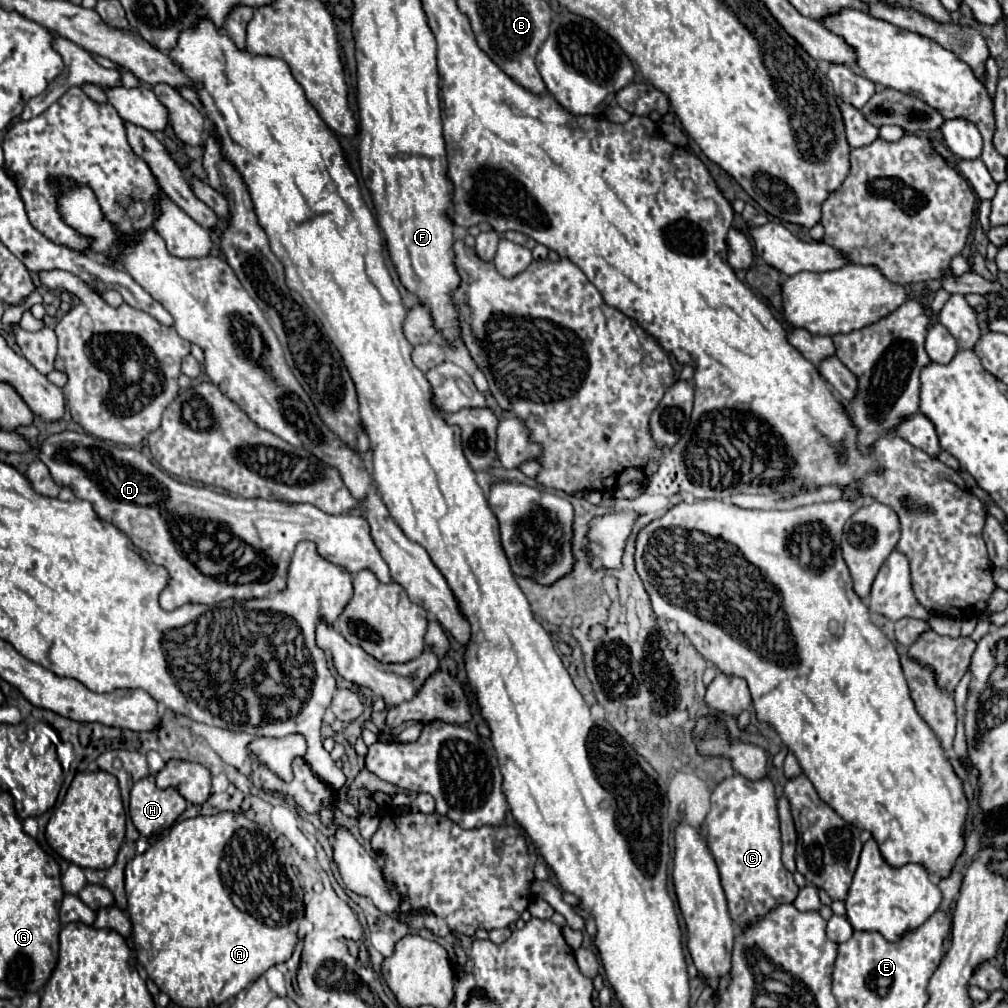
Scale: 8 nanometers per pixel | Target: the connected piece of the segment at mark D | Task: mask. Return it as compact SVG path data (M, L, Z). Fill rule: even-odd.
M60 432L52 434L38 444L38 458L48 466L52 480L58 486L66 486L74 492L76 498L88 500L96 514L118 526L128 538L144 552L150 554L154 564L168 568L170 584L160 594L160 606L164 610L174 610L182 604L216 604L226 598L244 600L244 598L268 598L286 586L286 568L294 554L294 548L302 540L310 540L316 544L318 554L346 568L350 574L360 570L370 570L380 582L392 582L388 564L382 560L376 544L370 538L370 528L366 518L352 514L324 514L312 504L292 504L280 500L264 500L264 498L234 498L228 494L216 494L210 488L200 488L192 484L178 482L176 478L164 474L156 468L140 450L102 444L100 438L92 438L88 434L78 432ZM86 448L96 460L96 470L84 470L80 462L72 462L72 450ZM250 550L254 556L252 562L244 562L244 552Z

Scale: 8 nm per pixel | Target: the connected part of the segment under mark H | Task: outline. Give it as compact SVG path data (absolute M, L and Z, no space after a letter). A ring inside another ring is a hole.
M142 778L130 792L130 818L140 834L158 836L184 812L186 800L176 788L160 790L152 778Z

